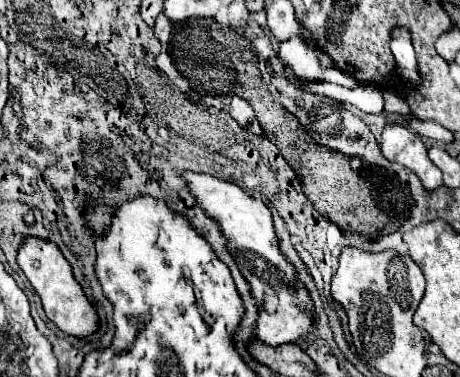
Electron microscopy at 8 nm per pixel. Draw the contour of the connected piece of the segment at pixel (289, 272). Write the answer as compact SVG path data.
M184 170L182 180L186 182L190 194L194 194L198 206L202 206L204 214L218 222L222 236L226 238L226 250L232 254L242 276L250 284L250 294L258 304L254 336L270 346L288 344L304 336L314 324L312 300L306 288L296 280L292 264L284 260L284 254L278 248L268 206L262 200L252 198L238 184L220 180L210 174Z

